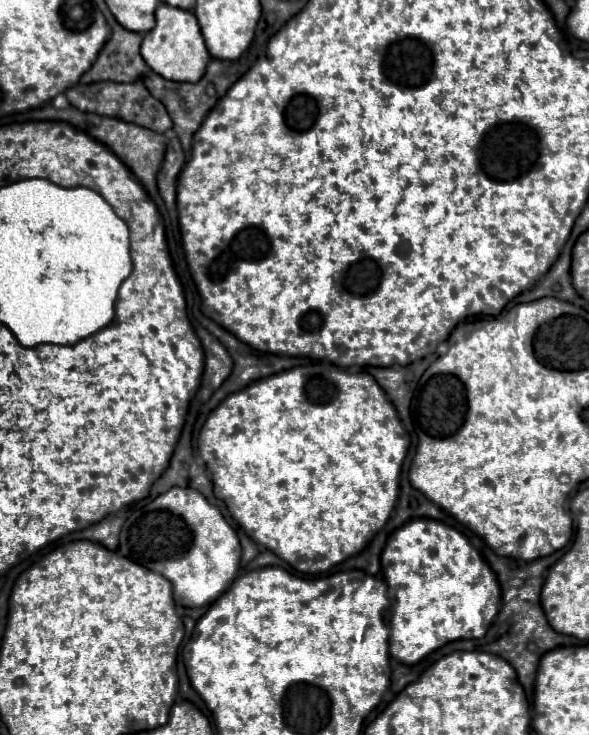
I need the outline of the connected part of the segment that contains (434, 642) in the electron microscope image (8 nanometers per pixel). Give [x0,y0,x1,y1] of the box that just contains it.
[381,518,501,664]

